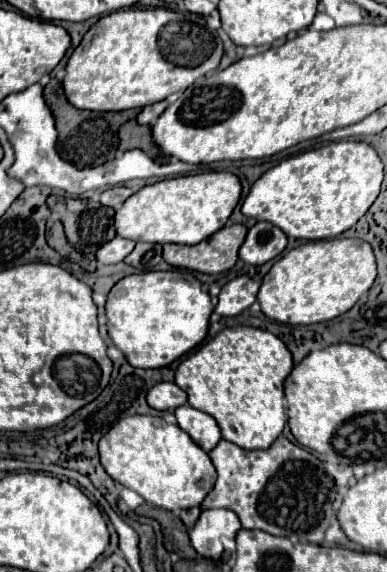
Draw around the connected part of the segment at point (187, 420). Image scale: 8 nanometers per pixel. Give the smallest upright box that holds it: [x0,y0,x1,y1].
[175,405,221,451]

